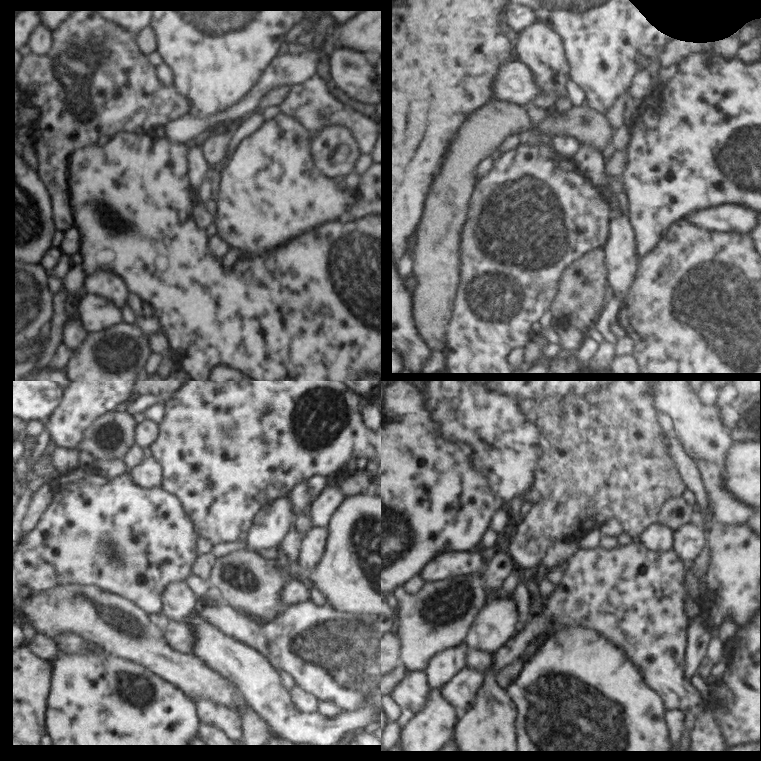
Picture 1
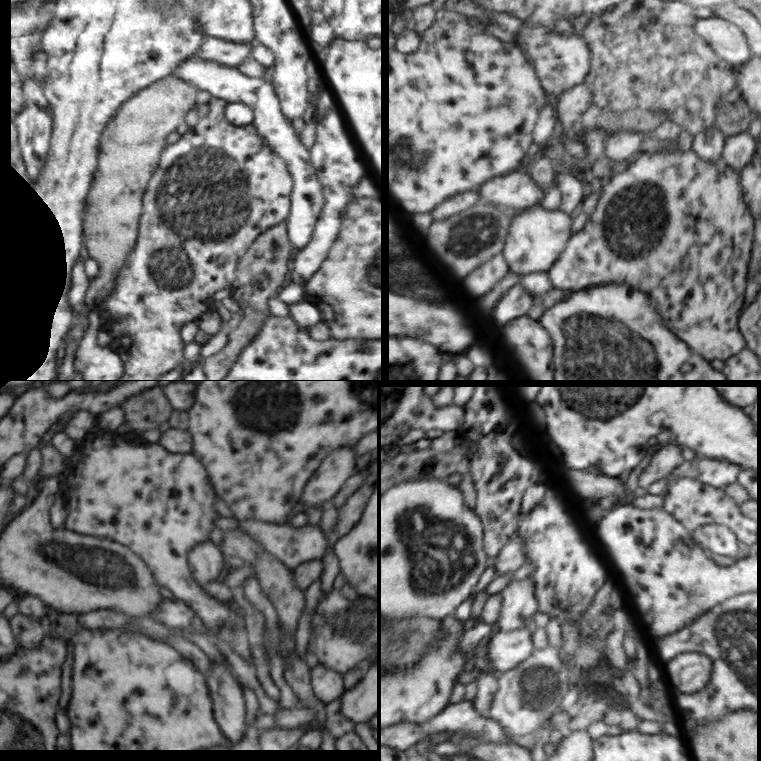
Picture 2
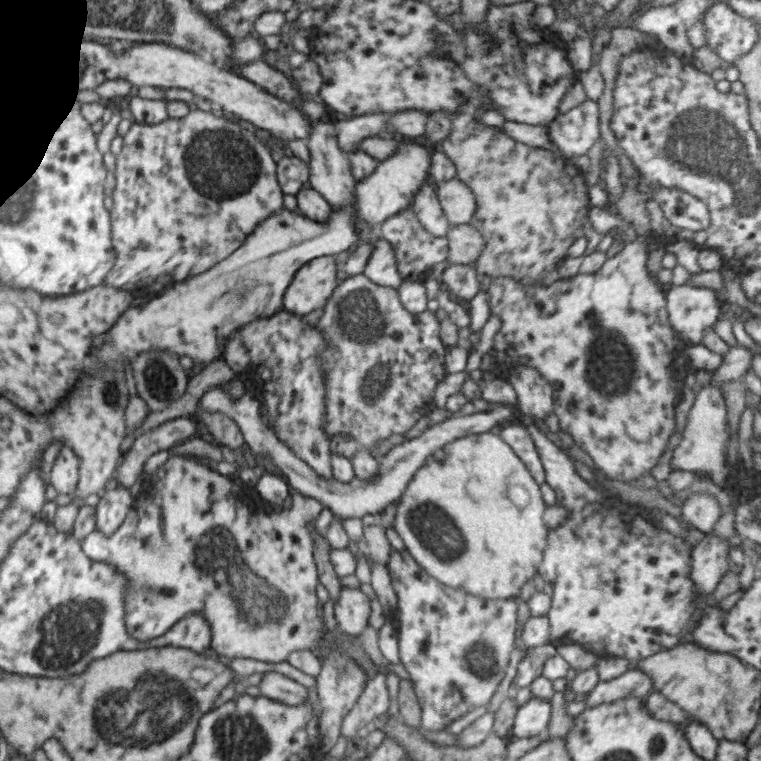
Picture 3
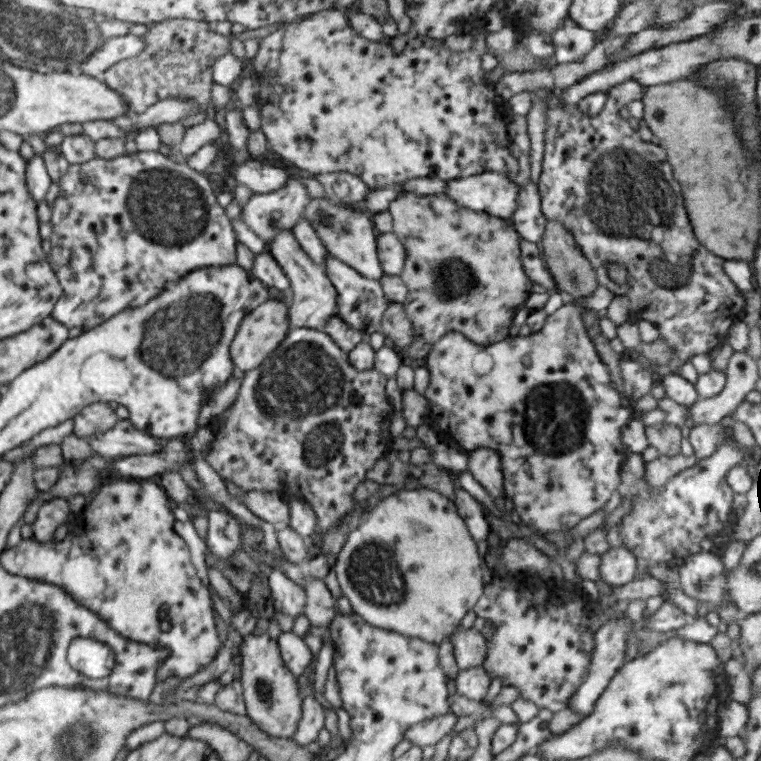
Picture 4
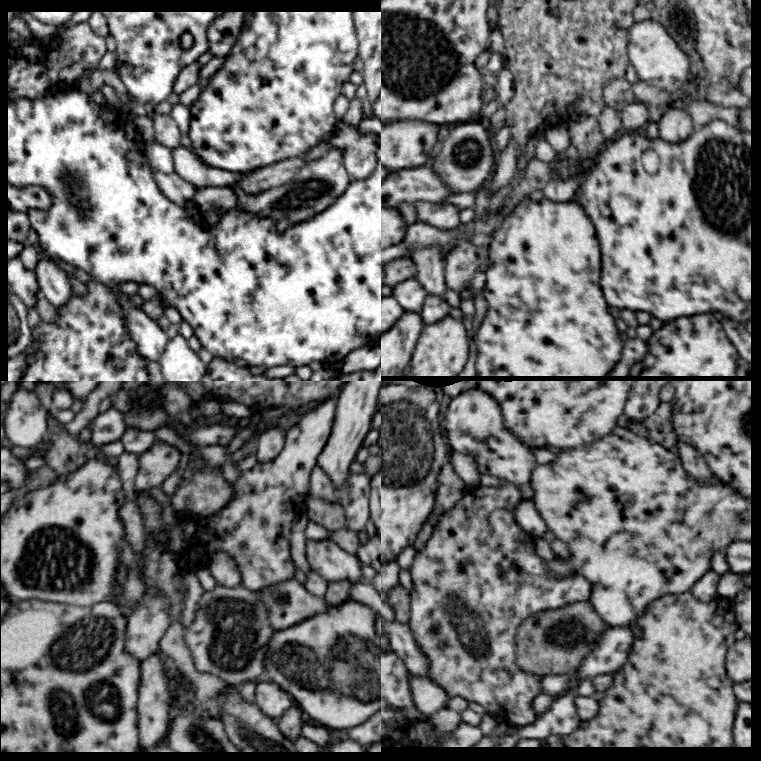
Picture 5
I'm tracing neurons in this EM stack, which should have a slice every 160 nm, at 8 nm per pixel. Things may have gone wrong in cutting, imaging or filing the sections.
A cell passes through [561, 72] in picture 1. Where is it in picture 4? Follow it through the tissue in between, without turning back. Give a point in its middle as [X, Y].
[593, 5]

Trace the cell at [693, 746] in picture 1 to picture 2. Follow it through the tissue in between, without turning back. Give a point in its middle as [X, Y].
[742, 370]

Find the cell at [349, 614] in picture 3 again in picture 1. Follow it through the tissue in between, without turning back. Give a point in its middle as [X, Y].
[96, 313]

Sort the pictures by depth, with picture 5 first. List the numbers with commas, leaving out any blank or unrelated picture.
5, 1, 2, 4, 3

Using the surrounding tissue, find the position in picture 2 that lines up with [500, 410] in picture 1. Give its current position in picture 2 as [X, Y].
[546, 20]

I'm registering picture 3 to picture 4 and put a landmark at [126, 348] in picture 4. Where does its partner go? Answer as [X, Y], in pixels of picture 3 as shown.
[187, 306]

